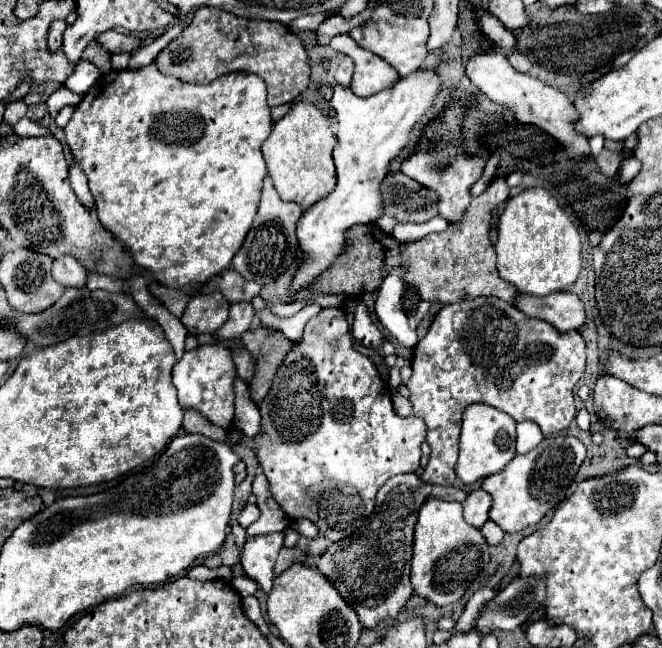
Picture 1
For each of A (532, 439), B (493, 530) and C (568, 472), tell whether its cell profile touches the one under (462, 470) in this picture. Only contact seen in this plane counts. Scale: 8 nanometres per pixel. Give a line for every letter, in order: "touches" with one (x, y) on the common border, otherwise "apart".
A: touches (515, 437)
B: apart
C: touches (500, 470)

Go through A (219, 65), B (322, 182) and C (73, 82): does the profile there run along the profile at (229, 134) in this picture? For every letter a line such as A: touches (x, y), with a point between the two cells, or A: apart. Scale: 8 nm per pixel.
A: touches (216, 78)
B: touches (261, 149)
C: touches (92, 85)

